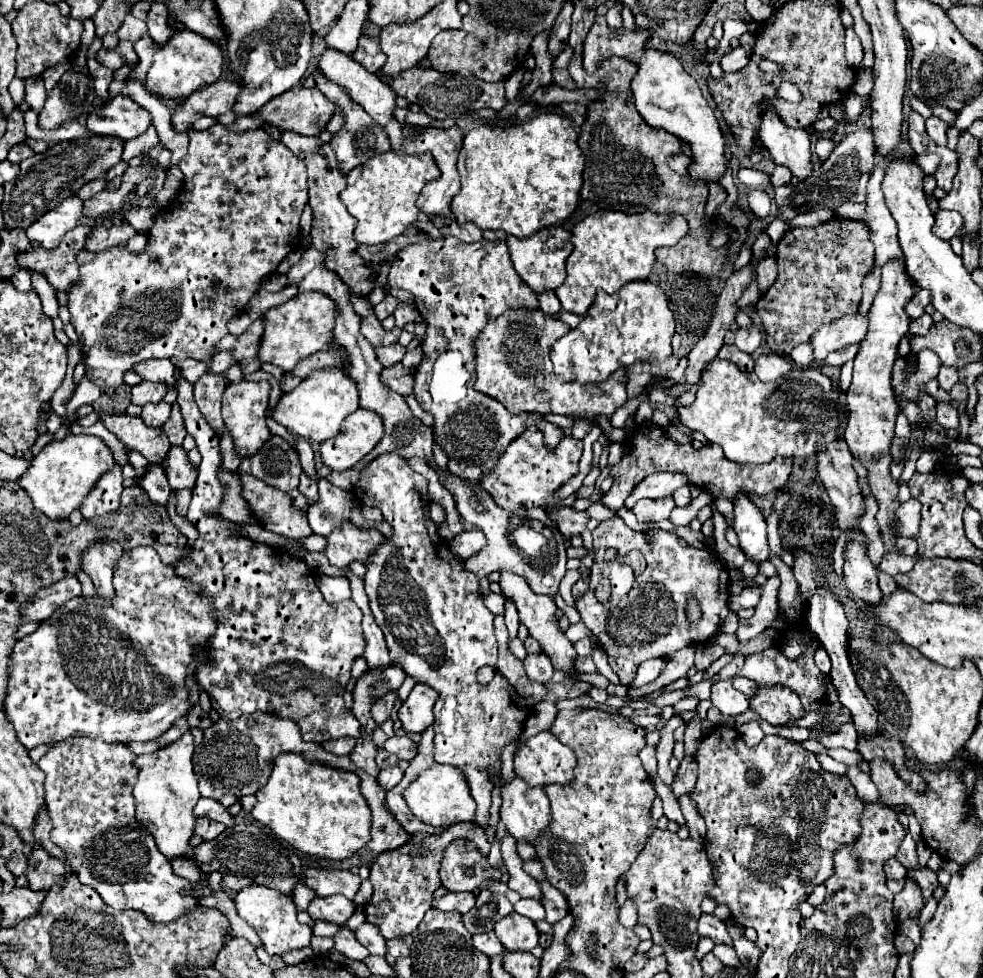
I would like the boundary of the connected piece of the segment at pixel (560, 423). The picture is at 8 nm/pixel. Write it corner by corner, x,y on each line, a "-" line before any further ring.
546,414
546,416
542,416
542,418
548,420
548,422
552,422
552,424
556,424
556,426
562,428
562,430
572,428
572,424
578,420
578,418
574,418
574,416
564,416
564,414

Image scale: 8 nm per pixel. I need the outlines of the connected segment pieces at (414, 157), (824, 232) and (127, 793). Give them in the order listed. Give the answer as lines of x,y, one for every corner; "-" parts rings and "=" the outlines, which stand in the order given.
388,150
384,154
372,156
366,164
360,164
350,172
354,178
346,190
340,192
340,200
346,204
348,212
358,220
354,230
354,240
358,244
384,244
394,236
400,236
412,222
416,222
418,208
416,200
426,182
438,178
438,166
430,152
424,154
404,154
400,150
=
830,220
814,228
794,228
778,242
778,278
760,298
756,310
762,318
768,348
774,354
790,354
790,350
802,342
810,342
810,336
822,326
838,320
846,314
856,314
862,298
862,280
874,266
874,246
870,242
870,230
864,222
854,220
=
62,740
52,746
46,756
38,760
38,768
46,774
44,800
54,824
50,834
52,842
64,850
66,862
78,880
94,888
108,906
114,910
138,910
154,922
170,922
188,910
194,910
198,902
182,894
182,890
190,888
190,882
174,874
172,864
158,852
150,832
136,820
132,788
138,766
134,760
136,754
126,744
108,744
104,740

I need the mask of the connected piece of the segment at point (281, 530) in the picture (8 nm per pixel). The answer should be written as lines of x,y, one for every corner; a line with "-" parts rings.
242,474
242,496
254,510
258,524
274,534
286,538
306,538
312,534
308,518
302,510
292,508
292,500
286,492
266,486
262,480

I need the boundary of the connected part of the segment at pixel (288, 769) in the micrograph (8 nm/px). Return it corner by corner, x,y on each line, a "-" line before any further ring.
282,754
278,760
274,760
272,774
268,782
256,792
256,806
252,810
252,816
266,824
278,838
292,844
296,850
306,852
310,856
318,858
332,858
332,860
344,860
356,854
360,848
364,848
370,842
370,808
366,800
362,800
360,794
360,780
352,772
326,768
322,764
314,764
308,760
302,760
300,754

